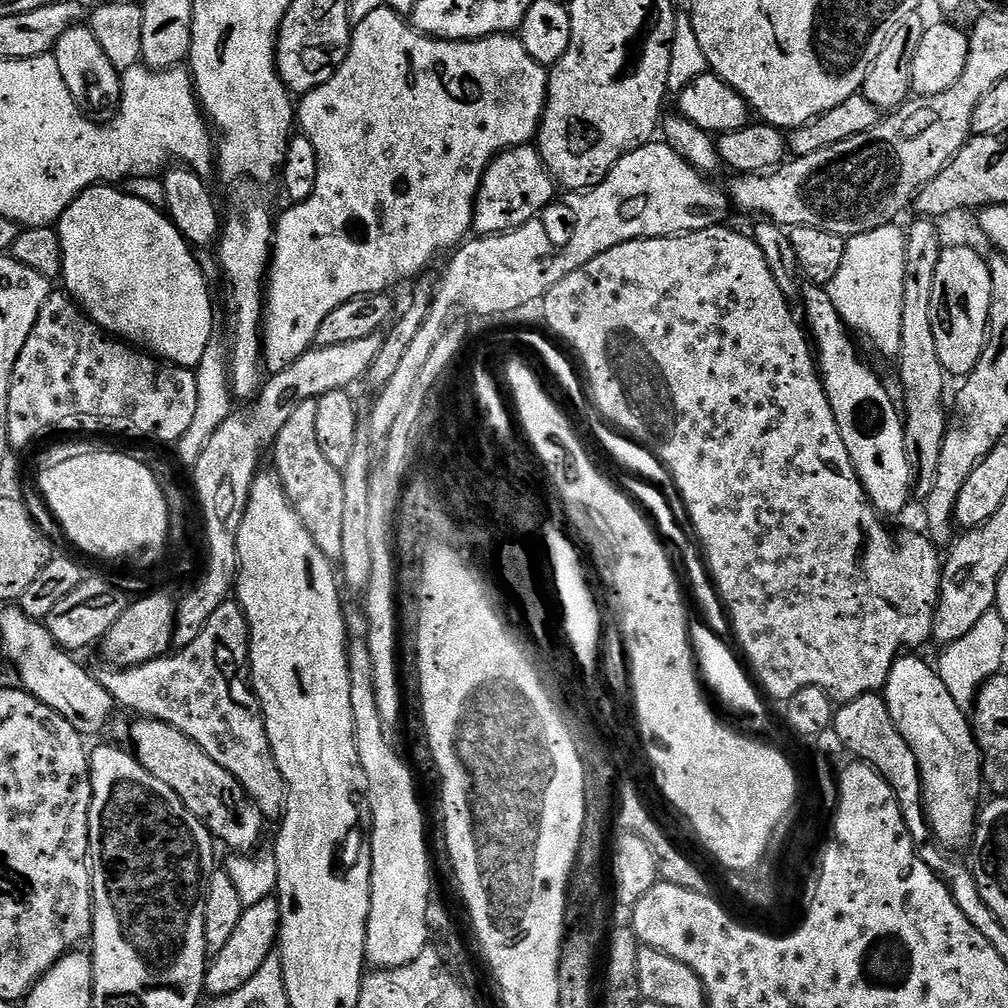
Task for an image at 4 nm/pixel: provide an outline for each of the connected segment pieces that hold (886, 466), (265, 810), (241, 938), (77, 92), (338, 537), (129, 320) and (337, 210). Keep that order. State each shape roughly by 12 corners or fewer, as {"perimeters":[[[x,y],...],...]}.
{"perimeters":[[[827,287],[802,320],[860,489],[881,517],[914,496],[901,409]],[[214,610],[190,646],[105,667],[121,709],[202,746],[267,821],[287,784],[252,700],[250,629]],[[279,899],[245,908],[211,957],[205,993],[242,990],[279,939]],[[91,27],[54,49],[62,82],[97,122],[120,106],[122,73]],[[307,400],[271,445],[275,475],[328,559],[342,554],[344,474]],[[116,186],[60,215],[67,295],[195,370],[212,344],[197,253]],[[387,6],[298,100],[263,363],[473,231],[549,69]]]}

